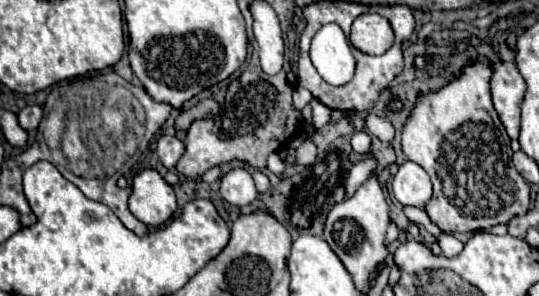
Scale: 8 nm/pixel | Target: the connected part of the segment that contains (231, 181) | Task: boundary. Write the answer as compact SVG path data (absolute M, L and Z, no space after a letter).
M235 168L221 178L221 196L233 206L247 206L257 198L253 178L247 170Z

